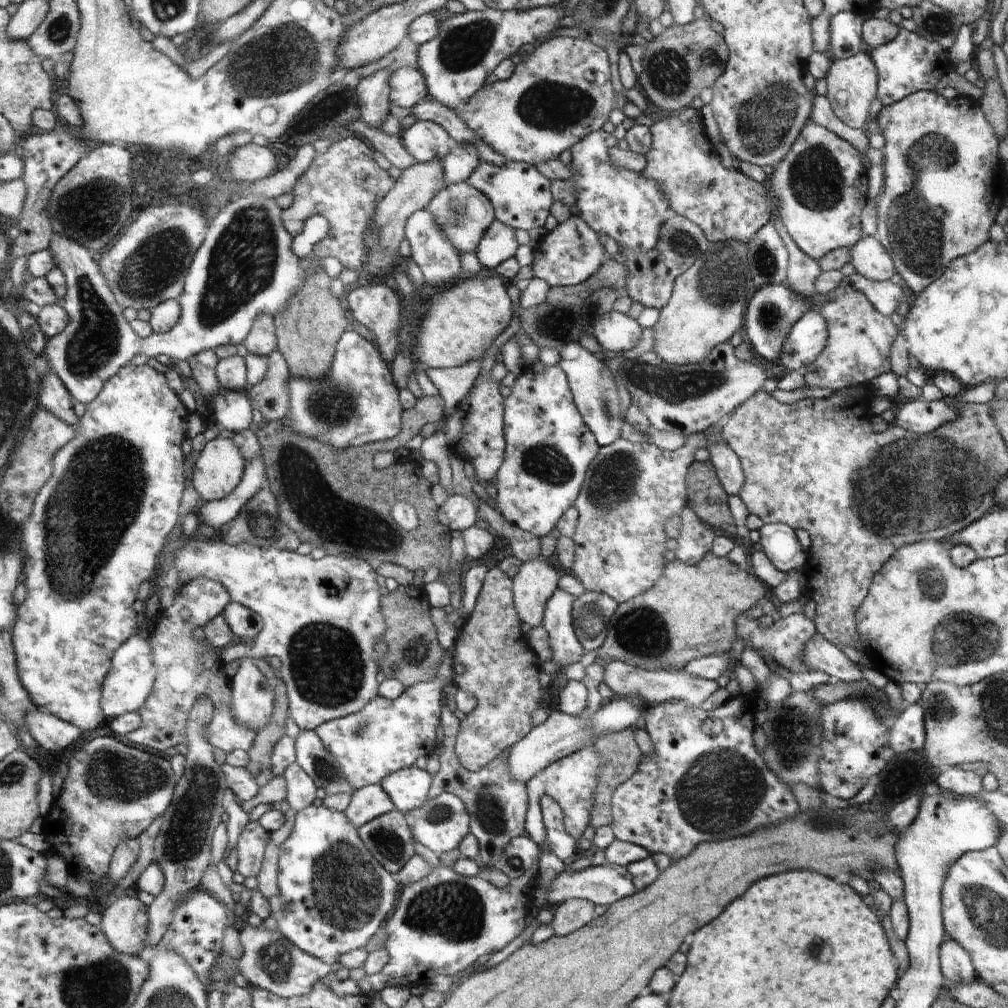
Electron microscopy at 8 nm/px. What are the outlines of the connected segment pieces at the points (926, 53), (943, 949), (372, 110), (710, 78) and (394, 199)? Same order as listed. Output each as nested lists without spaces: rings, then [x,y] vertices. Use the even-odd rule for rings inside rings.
[[[900,29],[900,34],[890,43],[868,49],[868,53],[878,69],[880,77],[878,100],[884,104],[884,107],[898,103],[914,91],[934,90],[942,80],[942,76],[956,68],[948,58],[948,51],[938,42],[924,40],[922,36],[918,36],[918,33],[906,29]]]
[[[946,937],[940,946],[939,955],[946,982],[972,982],[978,979],[970,955],[955,940]]]
[[[385,68],[370,76],[364,76],[355,89],[359,100],[359,119],[372,128],[381,128],[382,122],[394,112],[389,99],[391,72]]]
[[[705,17],[694,19],[690,24],[666,27],[652,42],[644,43],[638,81],[647,100],[662,110],[678,112],[688,106],[688,102],[696,98],[702,88],[714,86],[724,74],[726,62],[729,62],[729,48],[726,48],[724,39],[710,28]]]
[[[432,160],[432,162],[414,164],[412,168],[408,170],[402,170],[402,176],[398,178],[398,182],[394,184],[394,188],[385,196],[384,201],[380,203],[377,208],[376,215],[373,219],[372,228],[369,232],[366,232],[366,262],[362,268],[358,270],[350,270],[346,268],[342,270],[338,279],[344,286],[350,288],[356,287],[361,276],[369,275],[369,279],[380,278],[390,274],[387,272],[388,266],[394,264],[396,260],[396,250],[398,250],[398,244],[400,240],[404,238],[404,226],[409,222],[410,216],[414,212],[426,209],[430,200],[442,192],[442,188],[446,188],[445,182],[445,168],[442,168],[442,162],[440,160]]]

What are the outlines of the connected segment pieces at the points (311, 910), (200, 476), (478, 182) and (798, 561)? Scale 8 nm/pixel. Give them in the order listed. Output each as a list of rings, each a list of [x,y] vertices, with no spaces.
[[[325,804],[308,806],[296,814],[292,828],[294,830],[280,846],[277,875],[280,894],[267,898],[270,916],[276,920],[277,930],[302,952],[310,953],[326,964],[335,964],[342,954],[362,949],[380,928],[386,914],[394,910],[398,886],[392,873],[366,848],[357,828],[343,812],[330,810]]]
[[[216,437],[207,442],[197,460],[194,487],[205,501],[219,501],[232,495],[241,486],[242,474],[245,474],[242,449],[232,439]]]
[[[508,161],[502,166],[494,166],[494,164],[481,162],[467,181],[493,201],[496,218],[510,228],[522,228],[527,231],[543,228],[550,216],[550,206],[554,202],[550,180],[542,176],[540,171],[531,164]]]
[[[766,523],[758,530],[762,552],[782,572],[808,563],[808,554],[800,546],[795,530],[784,523]]]

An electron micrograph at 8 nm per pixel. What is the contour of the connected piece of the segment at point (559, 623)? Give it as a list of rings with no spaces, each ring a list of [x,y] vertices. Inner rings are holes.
[[[558,586],[545,607],[543,626],[548,632],[552,661],[561,666],[560,671],[555,674],[558,678],[555,678],[555,682],[550,685],[555,688],[555,694],[558,690],[562,690],[569,680],[563,675],[563,668],[580,662],[582,655],[585,654],[585,649],[574,632],[572,616],[574,599],[572,594],[560,590]]]

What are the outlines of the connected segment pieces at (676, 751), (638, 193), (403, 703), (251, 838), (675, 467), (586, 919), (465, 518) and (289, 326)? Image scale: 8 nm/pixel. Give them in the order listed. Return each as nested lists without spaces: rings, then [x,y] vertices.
[[[740,693],[711,711],[684,702],[664,702],[644,709],[654,752],[644,756],[636,774],[620,784],[612,794],[610,828],[616,839],[642,846],[652,855],[655,852],[666,854],[670,862],[678,862],[691,854],[698,844],[744,838],[758,826],[764,828],[764,824],[790,818],[798,812],[792,788],[774,776],[752,744],[754,722],[744,700],[748,698]]]
[[[604,129],[585,136],[571,148],[570,168],[574,172],[576,184],[576,206],[580,217],[594,228],[600,236],[608,236],[618,244],[620,250],[640,250],[648,252],[658,242],[662,224],[670,213],[670,208],[660,184],[654,180],[640,180],[640,174],[624,170],[613,164],[611,152],[617,148],[618,140]]]
[[[446,651],[432,680],[405,688],[394,700],[376,696],[360,711],[329,720],[315,728],[315,733],[334,756],[346,782],[354,790],[382,783],[388,774],[412,767],[418,758],[431,757],[437,752],[436,730],[440,727],[441,709],[446,700],[444,690],[454,678],[453,667],[454,651]]]
[[[250,821],[242,830],[237,844],[240,858],[238,871],[244,878],[258,876],[260,864],[264,860],[266,842],[268,832],[258,824],[258,821]]]
[[[700,434],[688,435],[682,448],[669,451],[655,444],[632,443],[626,438],[618,438],[612,444],[601,446],[586,472],[581,492],[573,504],[578,512],[578,520],[573,536],[575,558],[572,572],[584,584],[586,591],[594,591],[614,598],[619,604],[628,602],[644,594],[662,576],[664,564],[664,520],[676,517],[688,503],[689,468],[694,459],[694,450],[705,447]]]
[[[584,899],[565,900],[556,908],[551,922],[555,936],[565,936],[580,930],[594,920],[594,904]]]
[[[450,495],[438,509],[438,522],[452,531],[468,530],[476,524],[477,504],[462,495]]]
[[[313,253],[301,261],[305,279],[294,292],[286,306],[273,316],[277,332],[277,350],[284,356],[291,376],[298,378],[326,378],[336,359],[336,342],[340,342],[348,320],[336,296],[330,292],[331,277],[320,268],[318,257]]]

